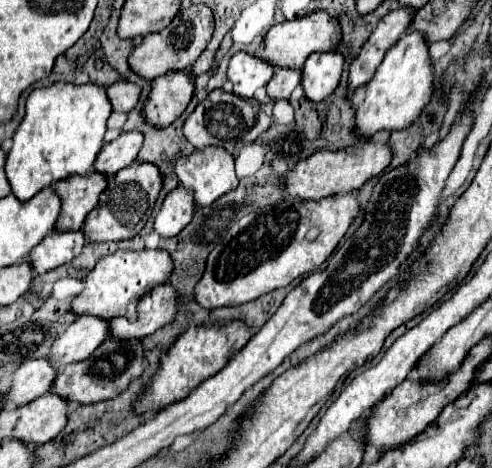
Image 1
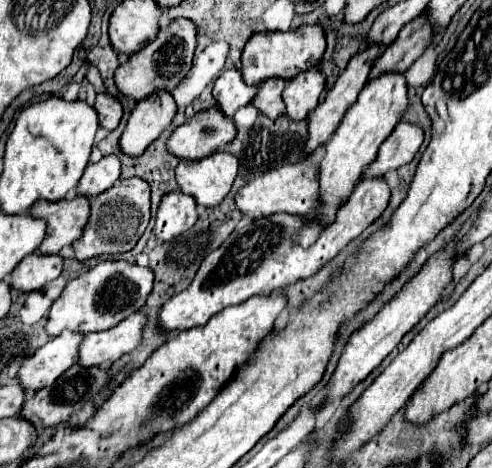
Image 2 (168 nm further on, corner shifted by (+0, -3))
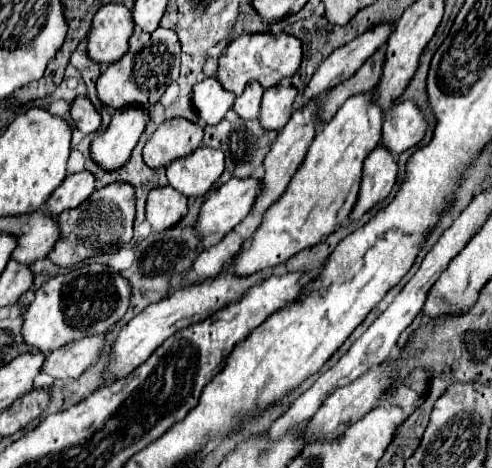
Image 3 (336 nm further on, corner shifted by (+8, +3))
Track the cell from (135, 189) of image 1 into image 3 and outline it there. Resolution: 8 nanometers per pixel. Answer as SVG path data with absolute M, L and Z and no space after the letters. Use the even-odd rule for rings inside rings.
M116 181L102 189L96 189L80 209L68 209L60 213L60 239L48 253L48 259L60 267L72 267L94 253L112 253L132 239L132 223L136 215L136 193L132 185Z

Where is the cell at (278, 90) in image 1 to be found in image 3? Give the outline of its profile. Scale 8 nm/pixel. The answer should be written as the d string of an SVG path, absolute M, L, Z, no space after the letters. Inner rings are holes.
M258 81L248 83L244 93L236 99L236 105L232 107L240 117L244 119L258 119L260 115L260 97L264 93L264 87Z

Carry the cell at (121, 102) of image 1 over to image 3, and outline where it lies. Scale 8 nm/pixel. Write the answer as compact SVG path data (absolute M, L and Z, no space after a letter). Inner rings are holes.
M76 97L72 103L72 119L76 123L76 127L88 135L88 133L96 133L98 127L102 125L102 117L96 111L96 107L92 105L92 101L88 97Z

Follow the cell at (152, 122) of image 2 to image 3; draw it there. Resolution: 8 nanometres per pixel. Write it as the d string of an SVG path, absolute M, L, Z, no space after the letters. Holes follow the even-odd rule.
M116 109L104 135L92 141L92 159L108 171L122 167L128 161L132 149L136 147L140 135L144 133L148 119L150 115L144 109Z

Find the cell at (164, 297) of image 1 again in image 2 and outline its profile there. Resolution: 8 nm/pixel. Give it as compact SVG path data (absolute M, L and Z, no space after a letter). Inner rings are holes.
M138 311L136 315L130 315L128 319L124 319L124 323L118 323L108 331L84 335L78 347L76 363L84 369L112 365L122 355L136 349L136 345L142 339L144 325L146 325L146 317Z

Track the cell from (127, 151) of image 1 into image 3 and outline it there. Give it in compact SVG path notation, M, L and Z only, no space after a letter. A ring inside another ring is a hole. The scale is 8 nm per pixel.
M80 171L74 175L68 175L62 185L52 193L52 197L46 201L46 211L52 217L58 217L62 211L78 207L84 199L92 195L96 189L96 177L92 171Z

